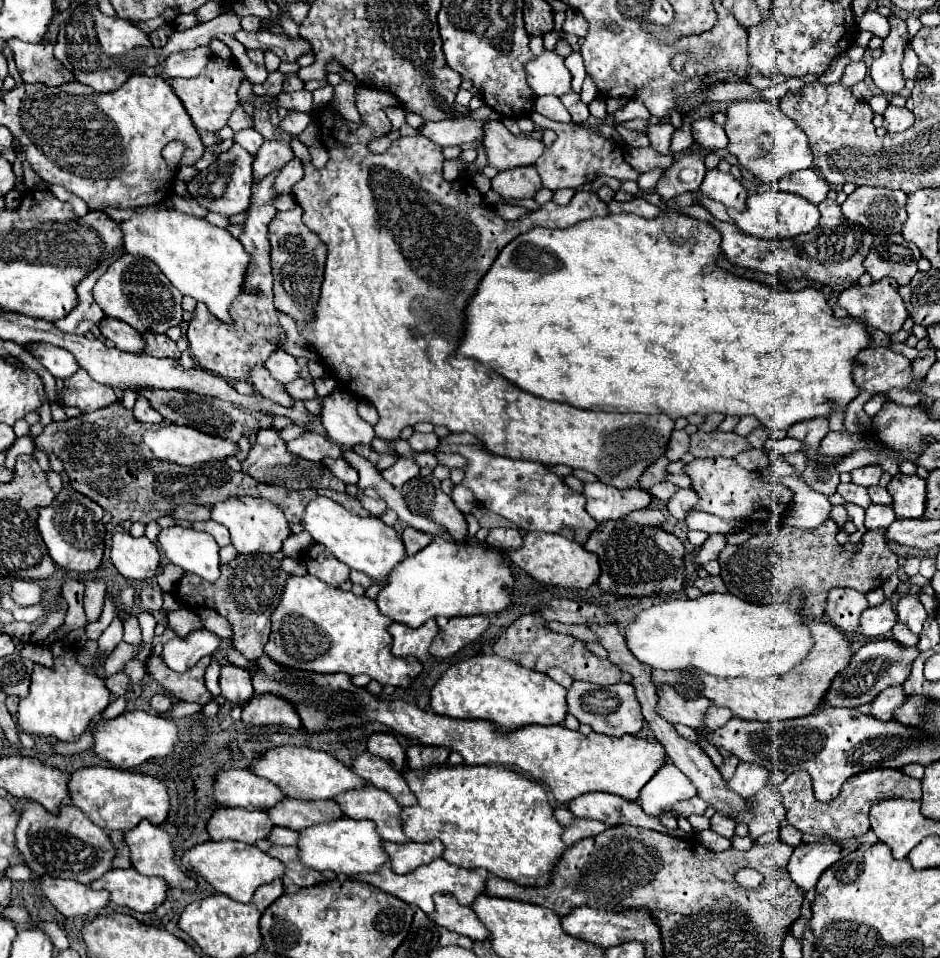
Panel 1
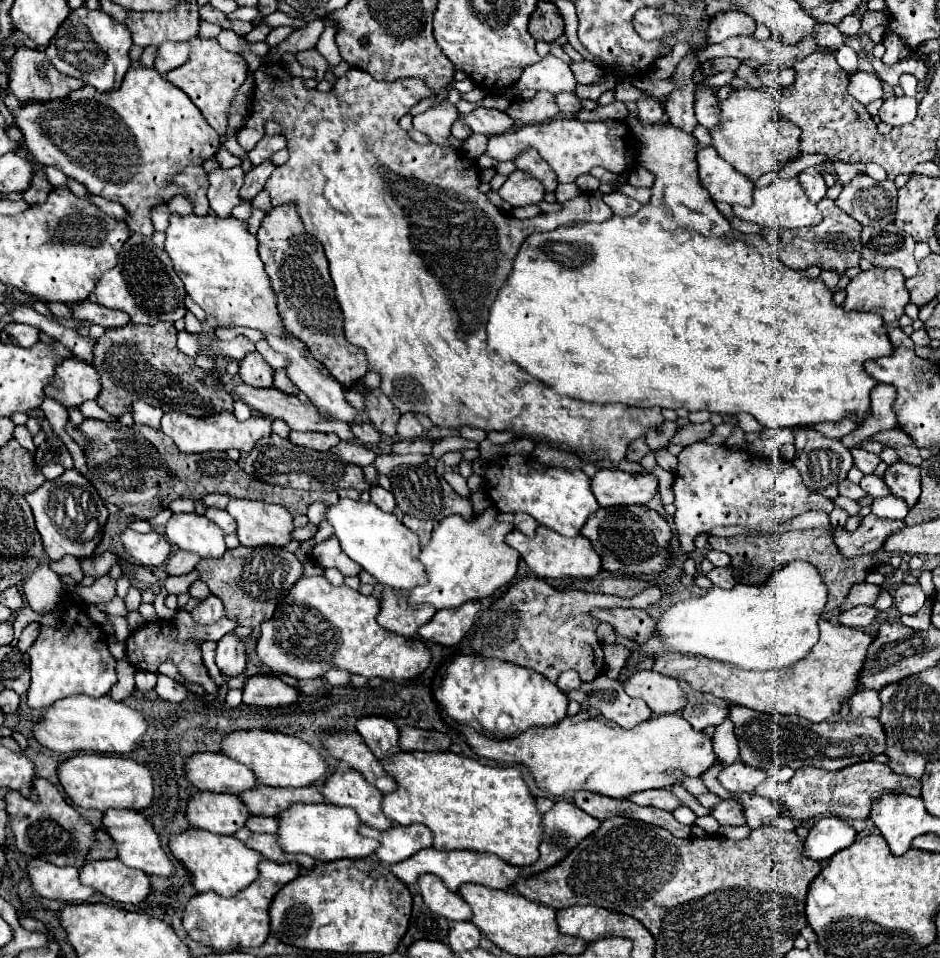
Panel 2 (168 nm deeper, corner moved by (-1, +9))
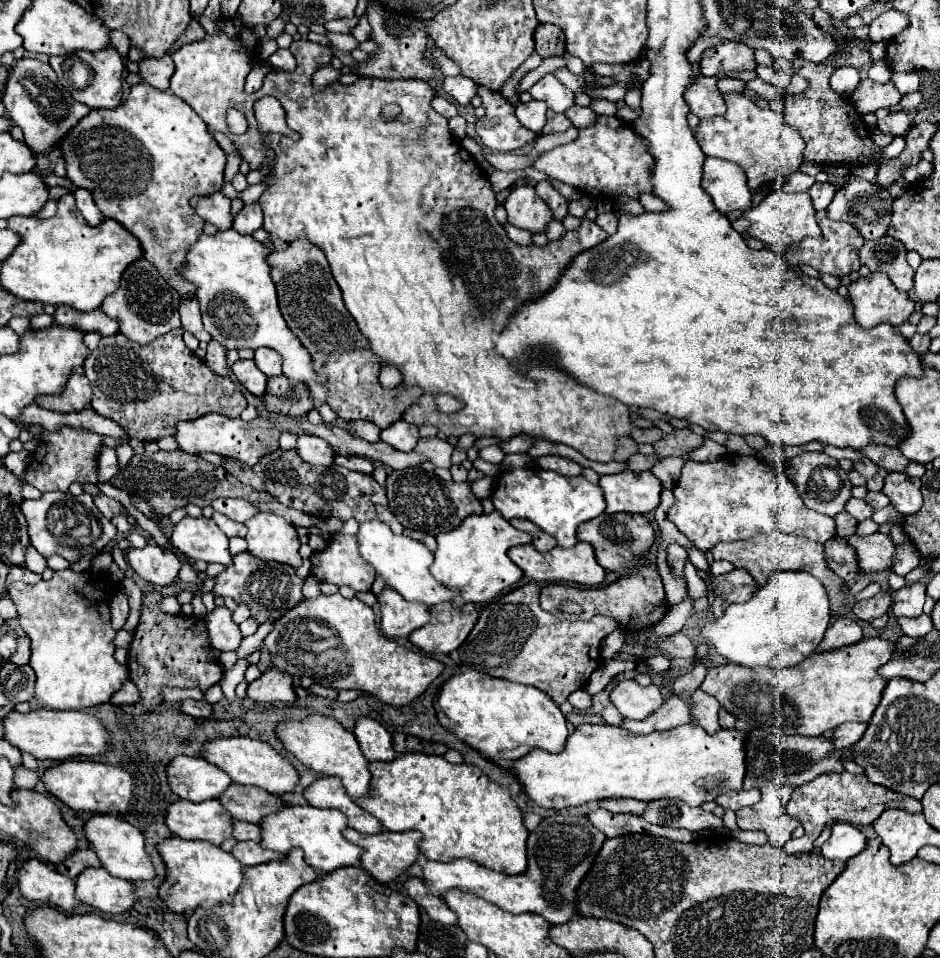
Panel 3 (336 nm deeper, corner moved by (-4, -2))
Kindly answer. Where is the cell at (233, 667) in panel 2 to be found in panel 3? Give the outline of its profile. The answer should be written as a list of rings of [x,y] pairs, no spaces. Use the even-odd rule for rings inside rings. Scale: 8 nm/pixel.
[[[226,606],[214,608],[206,616],[206,626],[210,632],[210,644],[212,648],[226,652],[226,650],[236,650],[240,646],[242,634],[238,624],[232,622],[232,612]]]

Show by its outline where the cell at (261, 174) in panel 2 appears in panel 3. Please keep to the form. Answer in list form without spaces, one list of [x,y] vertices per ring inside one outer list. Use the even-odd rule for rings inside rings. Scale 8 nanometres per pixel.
[[[258,204],[244,206],[244,208],[236,214],[232,228],[234,228],[236,232],[242,232],[242,234],[252,234],[254,230],[262,228],[262,208],[260,208]]]

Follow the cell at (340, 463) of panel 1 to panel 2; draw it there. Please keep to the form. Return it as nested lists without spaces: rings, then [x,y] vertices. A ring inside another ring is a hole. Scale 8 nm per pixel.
[[[341,441],[337,447],[335,447],[339,459],[343,459],[345,463],[349,465],[359,465],[359,467],[365,467],[365,465],[371,465],[375,461],[375,453],[359,443],[351,443],[351,441]]]

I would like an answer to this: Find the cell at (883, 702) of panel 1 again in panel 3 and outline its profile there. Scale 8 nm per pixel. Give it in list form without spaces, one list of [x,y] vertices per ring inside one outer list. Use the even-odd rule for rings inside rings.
[[[842,724],[840,728],[834,730],[832,742],[834,742],[834,750],[844,750],[850,748],[852,744],[856,744],[860,740],[860,736],[864,734],[868,724]]]

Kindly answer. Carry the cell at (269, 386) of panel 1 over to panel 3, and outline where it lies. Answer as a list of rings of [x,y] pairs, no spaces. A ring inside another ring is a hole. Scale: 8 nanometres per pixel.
[[[238,360],[232,366],[232,372],[236,374],[238,382],[254,396],[260,396],[260,392],[266,390],[266,376],[256,368],[254,360]]]

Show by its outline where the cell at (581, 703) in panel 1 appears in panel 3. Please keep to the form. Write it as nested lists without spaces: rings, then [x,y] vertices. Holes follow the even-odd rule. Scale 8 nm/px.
[[[672,692],[672,696],[662,704],[662,708],[656,710],[652,716],[644,720],[624,720],[622,728],[630,730],[632,734],[650,734],[656,730],[670,730],[684,722],[690,722],[688,704],[678,692]]]

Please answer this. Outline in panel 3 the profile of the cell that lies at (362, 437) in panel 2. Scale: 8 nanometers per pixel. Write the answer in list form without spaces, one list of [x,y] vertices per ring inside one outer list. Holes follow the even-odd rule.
[[[356,420],[356,422],[350,422],[346,424],[346,428],[350,432],[354,432],[356,436],[368,440],[368,442],[378,442],[380,440],[380,428],[372,422],[362,422],[362,420]]]

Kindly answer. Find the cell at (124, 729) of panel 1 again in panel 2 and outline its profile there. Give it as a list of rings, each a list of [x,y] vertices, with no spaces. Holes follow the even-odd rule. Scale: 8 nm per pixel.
[[[73,695],[57,701],[47,709],[47,713],[39,719],[35,727],[35,737],[41,745],[57,753],[103,753],[103,755],[127,755],[131,753],[145,737],[149,727],[147,717],[125,705],[117,703],[111,697],[87,697]]]

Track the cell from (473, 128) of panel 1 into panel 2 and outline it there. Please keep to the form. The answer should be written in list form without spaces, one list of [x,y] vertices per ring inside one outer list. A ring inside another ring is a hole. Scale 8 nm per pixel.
[[[477,107],[471,113],[461,115],[461,121],[473,131],[473,133],[481,133],[481,135],[501,135],[505,131],[509,131],[513,127],[513,119],[497,109],[485,109],[485,107]]]

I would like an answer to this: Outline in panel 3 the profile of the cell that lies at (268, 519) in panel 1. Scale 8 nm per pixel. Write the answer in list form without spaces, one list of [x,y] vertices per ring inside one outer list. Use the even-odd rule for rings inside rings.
[[[260,512],[246,522],[248,526],[248,552],[260,560],[274,560],[292,568],[302,566],[298,554],[300,542],[294,526],[276,514]]]

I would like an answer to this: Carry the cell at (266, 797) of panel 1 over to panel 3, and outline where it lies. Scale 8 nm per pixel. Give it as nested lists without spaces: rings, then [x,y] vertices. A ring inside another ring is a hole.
[[[176,756],[166,766],[170,790],[190,802],[204,802],[218,798],[228,784],[230,776],[206,762],[200,756]]]

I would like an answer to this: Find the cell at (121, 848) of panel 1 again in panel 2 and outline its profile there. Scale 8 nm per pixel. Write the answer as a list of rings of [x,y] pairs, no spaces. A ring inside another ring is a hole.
[[[105,827],[97,829],[97,843],[89,851],[87,859],[97,861],[97,859],[115,859],[115,857],[117,857],[117,849],[113,845],[113,839],[109,837],[109,833],[105,833]]]

